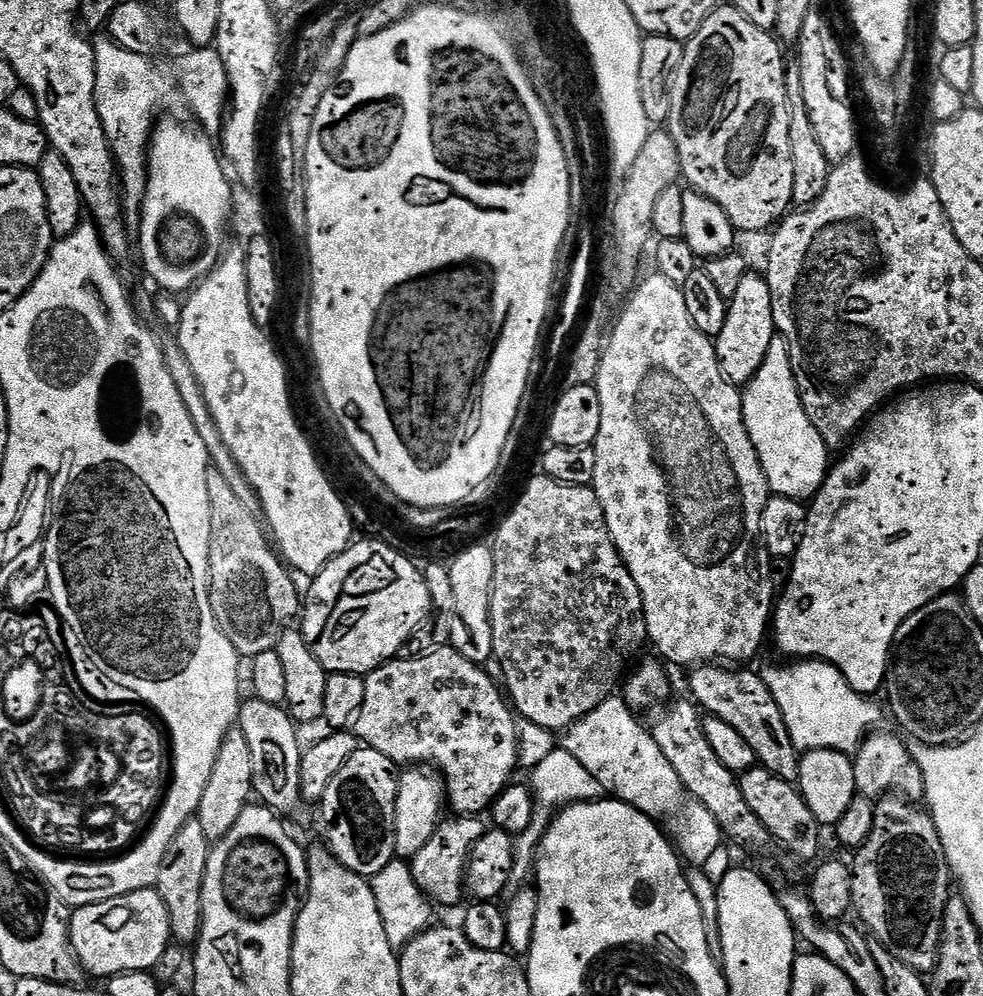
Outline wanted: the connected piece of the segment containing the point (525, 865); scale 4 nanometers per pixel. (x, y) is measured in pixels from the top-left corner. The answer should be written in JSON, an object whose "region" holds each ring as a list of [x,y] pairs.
{"region":[[[562,746],[555,747],[555,750],[548,754],[540,764],[531,769],[529,776],[531,778],[528,778],[528,782],[536,802],[531,825],[514,840],[515,860],[511,880],[512,884],[516,886],[529,881],[541,839],[548,832],[549,826],[552,825],[559,812],[571,804],[591,803],[593,800],[603,799],[606,794],[602,784],[586,770],[583,764],[578,761],[578,758],[570,754]]]}

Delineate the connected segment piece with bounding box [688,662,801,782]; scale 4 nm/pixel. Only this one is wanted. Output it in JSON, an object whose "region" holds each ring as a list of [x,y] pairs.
{"region":[[[712,662],[693,667],[689,671],[692,673],[688,676],[688,688],[692,691],[690,693],[691,699],[707,715],[717,716],[730,722],[730,726],[734,726],[734,730],[738,730],[738,734],[742,734],[742,738],[746,738],[746,746],[750,746],[750,750],[754,750],[757,761],[763,768],[770,770],[775,776],[783,780],[799,781],[801,753],[796,751],[794,742],[790,738],[790,730],[782,718],[782,710],[778,710],[778,702],[774,702],[774,694],[770,694],[763,675],[759,671],[731,672],[728,668],[731,667],[717,666]]]}

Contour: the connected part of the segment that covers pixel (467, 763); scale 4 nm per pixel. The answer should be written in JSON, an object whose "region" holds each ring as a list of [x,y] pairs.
{"region":[[[440,646],[435,650],[437,652],[428,652],[425,656],[412,656],[409,660],[393,658],[389,660],[387,664],[381,664],[380,667],[375,668],[374,671],[367,673],[367,675],[364,676],[366,698],[362,698],[362,710],[356,719],[354,731],[363,747],[378,750],[378,754],[386,754],[386,758],[390,758],[393,765],[431,766],[433,769],[438,770],[446,789],[447,803],[450,805],[450,808],[453,808],[451,810],[453,813],[461,816],[484,814],[491,809],[492,802],[502,795],[505,788],[513,783],[514,776],[512,776],[512,771],[518,768],[520,764],[518,716],[507,695],[502,691],[501,685],[492,681],[489,674],[484,672],[481,665],[470,662],[452,646]]]}

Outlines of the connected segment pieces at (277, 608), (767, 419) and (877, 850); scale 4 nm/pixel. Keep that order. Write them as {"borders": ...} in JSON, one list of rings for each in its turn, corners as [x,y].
{"borders":[[[[208,471],[206,491],[210,493],[208,593],[214,618],[241,657],[273,651],[282,634],[289,631],[288,623],[302,612],[302,596],[296,593],[293,573],[274,551],[257,513],[236,497],[222,474]]],[[[778,334],[772,339],[766,362],[762,362],[758,374],[746,385],[742,395],[746,430],[750,434],[750,442],[754,442],[769,489],[777,496],[811,501],[828,475],[830,449],[822,442],[822,434],[814,430],[814,422],[810,422],[802,406],[784,336]]],[[[895,794],[876,804],[874,830],[870,832],[870,838],[863,847],[855,849],[856,861],[853,859],[850,864],[852,906],[855,915],[860,915],[859,923],[867,929],[875,943],[885,944],[900,962],[906,962],[906,966],[916,972],[932,974],[940,958],[944,915],[948,898],[954,892],[954,877],[944,853],[942,838],[936,829],[936,821],[931,811],[921,808]]]]}

